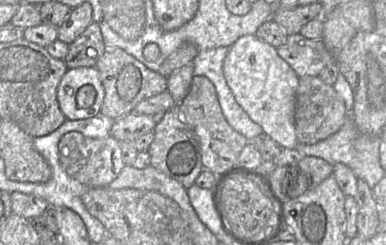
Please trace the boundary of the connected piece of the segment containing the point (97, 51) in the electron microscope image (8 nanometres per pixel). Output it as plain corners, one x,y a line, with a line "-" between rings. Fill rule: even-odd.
92,22
85,31
69,44
64,63
68,69
95,67
105,53
106,46
99,25

